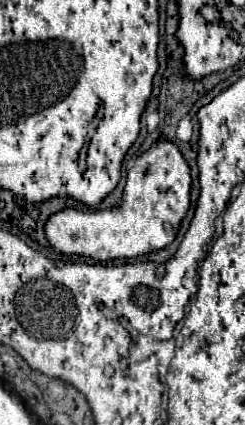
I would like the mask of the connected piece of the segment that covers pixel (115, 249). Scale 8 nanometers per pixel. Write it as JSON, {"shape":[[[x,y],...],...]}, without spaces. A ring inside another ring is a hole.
{"shape":[[[159,141],[141,157],[127,173],[123,189],[123,203],[119,209],[79,211],[63,209],[53,213],[45,223],[45,237],[51,247],[63,255],[85,255],[95,261],[111,261],[119,257],[139,257],[149,251],[167,247],[179,231],[191,201],[191,175],[189,165],[183,159],[175,143]],[[171,225],[171,231],[165,229]]]}

